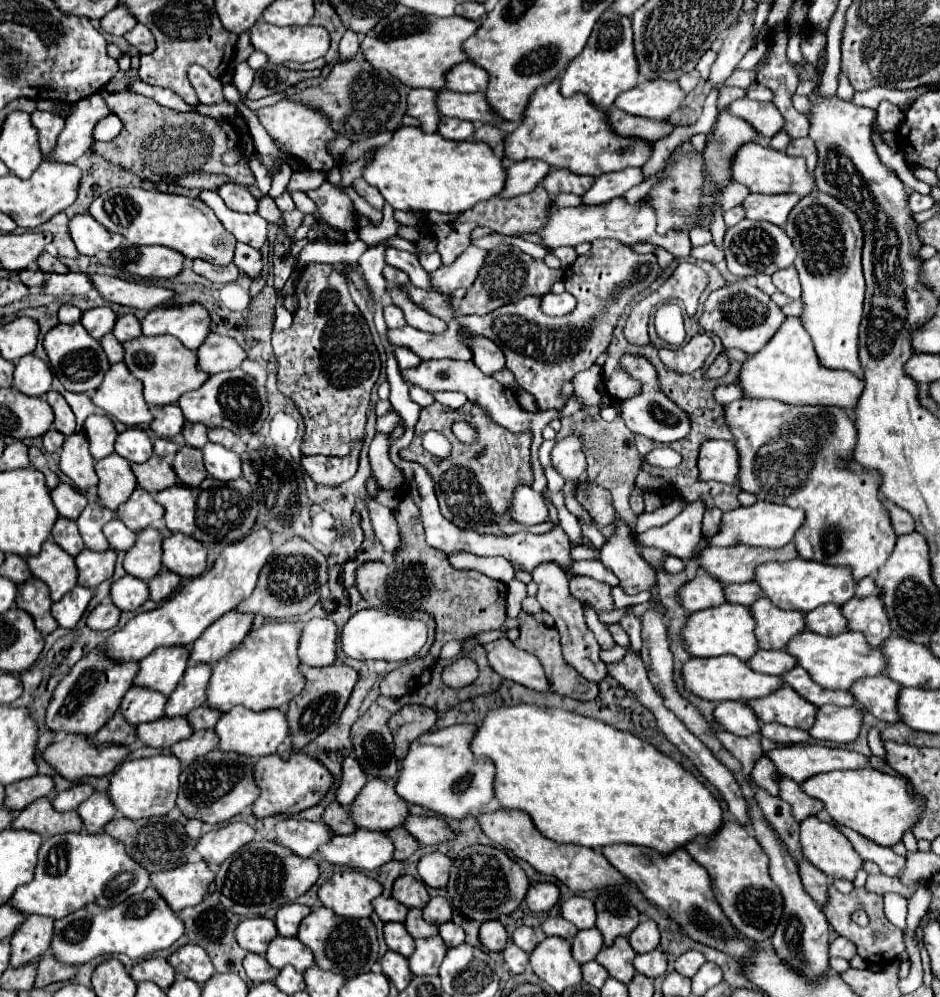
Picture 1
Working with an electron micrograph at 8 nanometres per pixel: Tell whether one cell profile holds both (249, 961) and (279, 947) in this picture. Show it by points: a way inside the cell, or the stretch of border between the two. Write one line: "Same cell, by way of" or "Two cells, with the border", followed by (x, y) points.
Two cells, with the border (265, 955), (266, 960), (268, 960), (268, 964), (280, 970)

